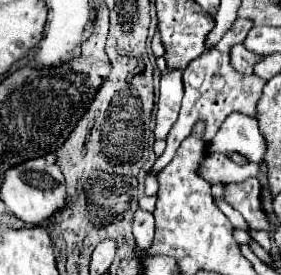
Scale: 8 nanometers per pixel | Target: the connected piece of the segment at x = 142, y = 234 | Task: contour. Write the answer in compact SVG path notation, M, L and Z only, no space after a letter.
M136 209L132 233L134 233L134 239L136 239L138 249L146 251L148 245L152 243L152 237L154 237L154 217L148 211Z

